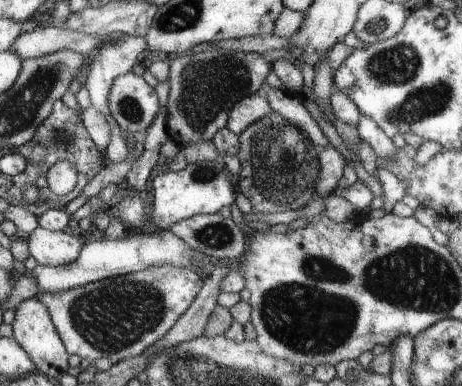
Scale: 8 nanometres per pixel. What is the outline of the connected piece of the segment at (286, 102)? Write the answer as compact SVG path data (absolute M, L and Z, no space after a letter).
M273 88L268 92L267 102L271 106L271 110L286 117L291 124L298 125L305 132L312 142L312 146L319 149L323 146L329 146L329 140L325 137L325 134L321 131L321 128L317 125L317 122L313 119L313 116L309 114L307 108L302 102L289 91L284 88Z

